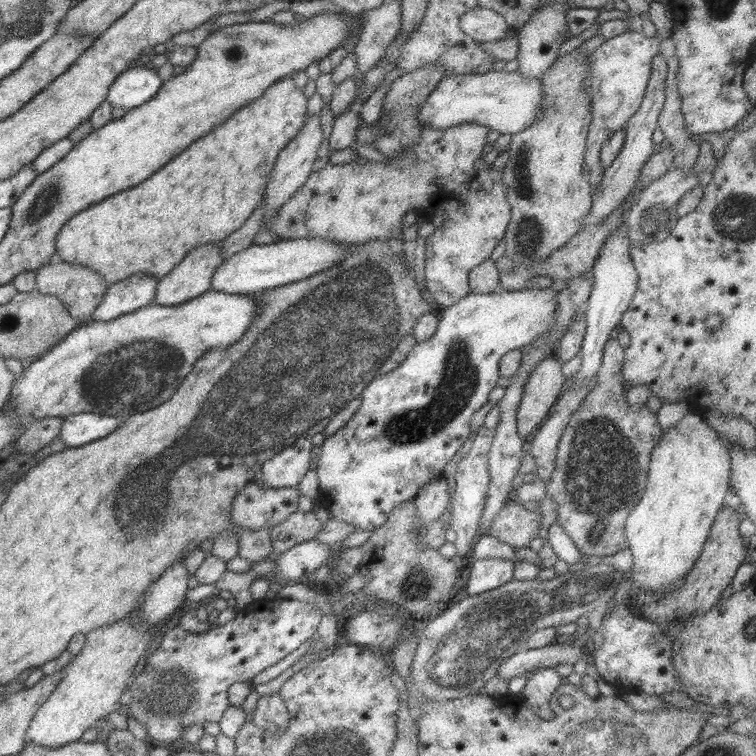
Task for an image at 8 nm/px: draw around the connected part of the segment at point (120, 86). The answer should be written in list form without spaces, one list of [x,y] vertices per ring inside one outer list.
[[[150,66],[126,69],[114,78],[106,101],[112,108],[124,108],[125,111],[145,104],[163,84],[156,71]]]

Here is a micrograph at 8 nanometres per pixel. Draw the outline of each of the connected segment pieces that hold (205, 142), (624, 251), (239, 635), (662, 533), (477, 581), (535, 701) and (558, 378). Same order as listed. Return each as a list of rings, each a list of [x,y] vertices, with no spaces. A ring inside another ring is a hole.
[[[291,77],[280,78],[277,82],[268,86],[257,100],[249,102],[247,106],[243,106],[241,110],[237,110],[235,114],[231,114],[231,116],[229,116],[221,126],[217,126],[213,132],[209,132],[209,134],[203,136],[203,138],[197,138],[197,142],[193,142],[189,148],[185,148],[185,150],[183,150],[179,156],[175,156],[173,160],[169,160],[161,170],[157,170],[155,174],[151,174],[149,180],[145,180],[145,182],[133,186],[131,190],[123,190],[123,192],[119,192],[119,194],[113,194],[113,196],[101,200],[101,202],[96,205],[97,208],[95,208],[95,205],[92,205],[69,218],[65,224],[62,224],[56,236],[55,248],[58,256],[62,258],[62,261],[68,262],[70,265],[83,265],[94,270],[95,273],[103,277],[110,285],[112,282],[123,280],[123,278],[135,274],[135,272],[145,272],[145,274],[151,274],[151,276],[161,278],[161,276],[165,276],[165,274],[185,256],[185,252],[191,250],[193,246],[205,244],[205,242],[223,240],[227,234],[231,234],[233,230],[237,230],[237,228],[249,218],[249,214],[253,212],[253,208],[259,204],[259,200],[262,200],[261,194],[263,194],[263,190],[265,190],[269,171],[273,168],[279,151],[296,136],[301,125],[304,123],[304,118],[307,114],[307,101],[307,96],[303,94],[303,91],[299,90]]]
[[[624,219],[608,234],[608,239],[605,239],[600,253],[589,270],[592,273],[592,285],[585,302],[586,329],[579,352],[582,356],[581,366],[575,374],[575,381],[573,382],[575,386],[583,386],[589,379],[596,376],[597,369],[601,364],[605,341],[609,338],[611,330],[619,324],[623,312],[629,308],[629,303],[637,288],[638,274],[630,259],[631,244],[626,235]]]
[[[275,597],[252,599],[245,608],[237,611],[232,620],[204,633],[196,634],[179,625],[174,626],[165,632],[140,674],[127,684],[119,702],[129,708],[126,716],[132,716],[146,728],[151,746],[168,746],[180,738],[183,728],[187,726],[218,722],[230,704],[226,699],[227,687],[233,682],[250,681],[261,670],[273,666],[303,642],[313,638],[321,616],[321,611],[315,606]]]
[[[685,414],[657,440],[649,457],[643,498],[629,511],[625,523],[627,550],[633,558],[632,594],[643,588],[660,597],[686,577],[729,490],[729,462],[726,441],[695,414]]]
[[[487,558],[468,562],[471,569],[464,587],[469,596],[493,590],[512,579],[515,562],[510,560]]]
[[[545,667],[529,673],[521,696],[540,719],[549,720],[554,715],[548,700],[551,694],[561,685],[561,677],[553,667]]]
[[[545,355],[527,375],[517,406],[517,435],[524,439],[535,432],[557,401],[559,388],[565,382],[561,365],[552,355]]]

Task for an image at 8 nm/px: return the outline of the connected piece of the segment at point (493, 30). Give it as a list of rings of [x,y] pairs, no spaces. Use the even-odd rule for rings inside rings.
[[[477,5],[464,12],[458,20],[463,34],[479,42],[491,42],[507,36],[509,30],[505,19],[494,10]]]

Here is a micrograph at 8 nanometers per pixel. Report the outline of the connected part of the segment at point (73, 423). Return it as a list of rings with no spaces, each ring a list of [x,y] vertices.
[[[81,412],[67,416],[61,422],[61,432],[58,438],[65,448],[87,445],[92,440],[105,438],[107,434],[117,430],[122,420],[101,414]]]

